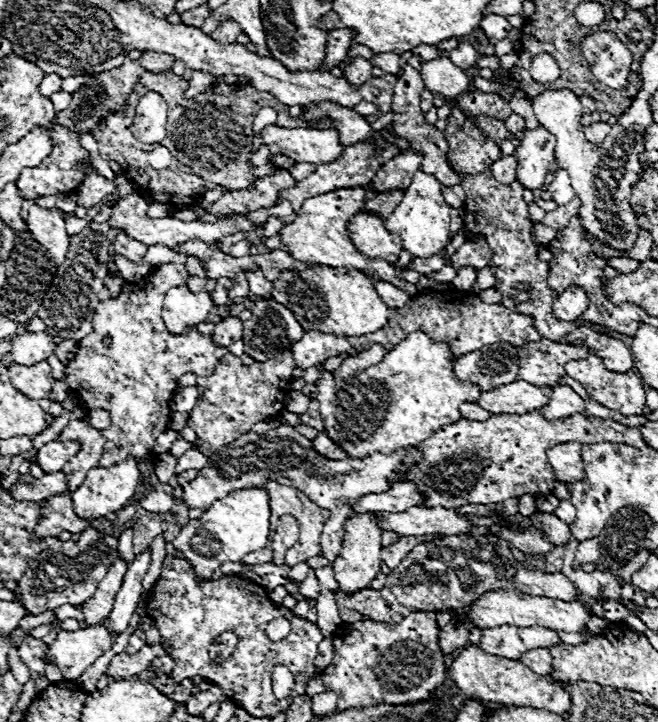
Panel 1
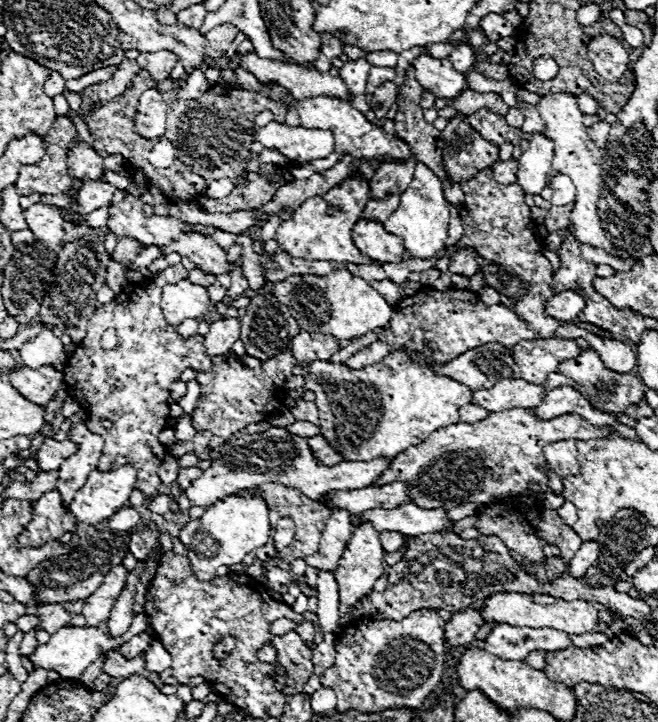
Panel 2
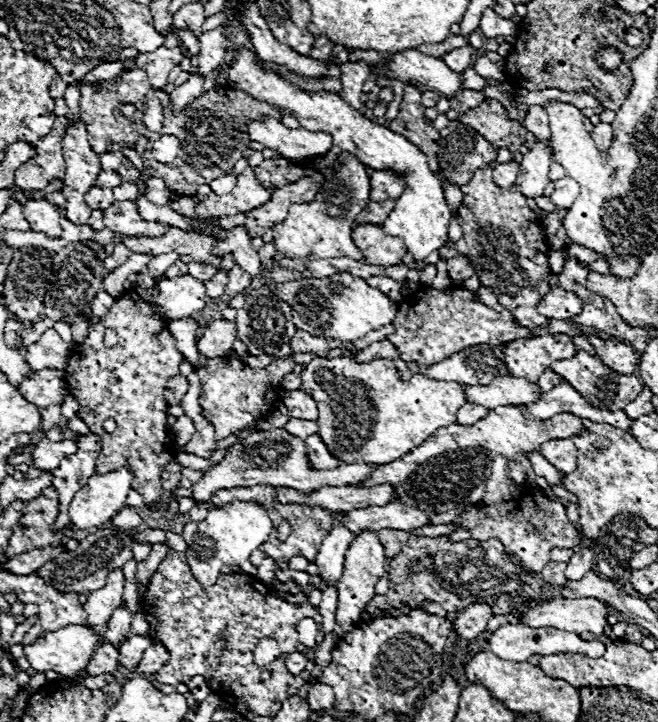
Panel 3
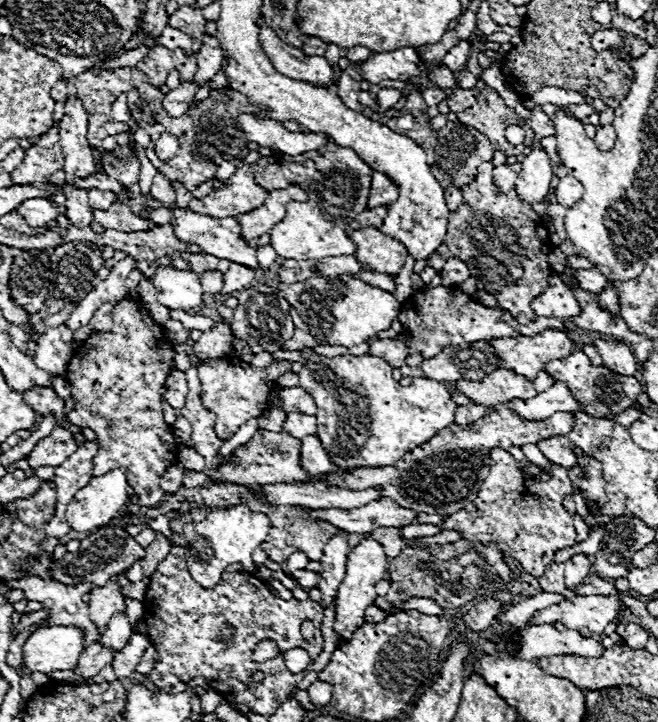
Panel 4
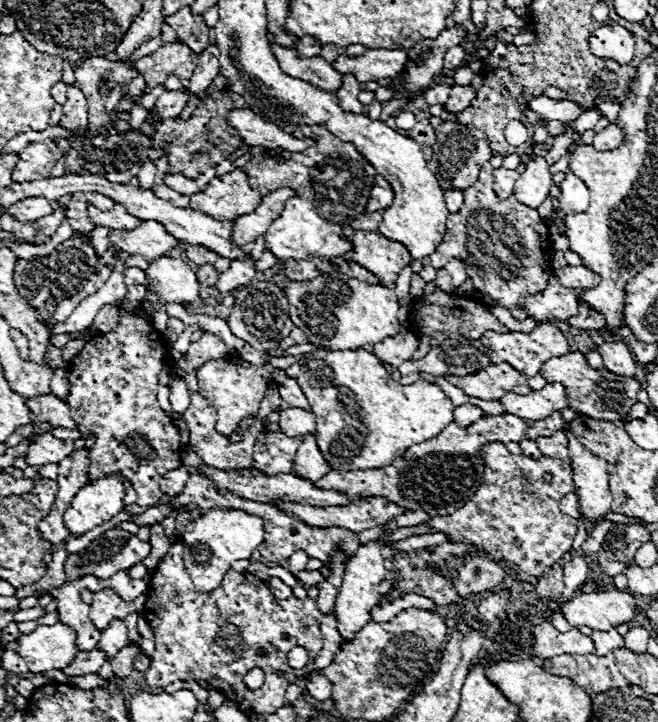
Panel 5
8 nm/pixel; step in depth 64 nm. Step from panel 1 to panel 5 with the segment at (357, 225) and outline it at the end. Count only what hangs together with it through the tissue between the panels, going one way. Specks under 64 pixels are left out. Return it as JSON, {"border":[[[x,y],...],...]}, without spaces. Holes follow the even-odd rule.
{"border":[[[354,230],[352,236],[352,252],[348,258],[364,266],[366,270],[372,270],[382,282],[388,282],[392,286],[400,274],[400,270],[410,264],[412,256],[400,242],[388,240],[378,232],[368,232],[368,230]]]}

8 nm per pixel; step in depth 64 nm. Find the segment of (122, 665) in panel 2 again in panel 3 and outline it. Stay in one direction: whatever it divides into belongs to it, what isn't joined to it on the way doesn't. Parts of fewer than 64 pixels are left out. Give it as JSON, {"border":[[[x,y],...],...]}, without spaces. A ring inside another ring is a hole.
{"border":[[[112,644],[98,646],[92,662],[86,666],[86,674],[90,676],[116,674],[116,670],[118,670],[118,648]]]}

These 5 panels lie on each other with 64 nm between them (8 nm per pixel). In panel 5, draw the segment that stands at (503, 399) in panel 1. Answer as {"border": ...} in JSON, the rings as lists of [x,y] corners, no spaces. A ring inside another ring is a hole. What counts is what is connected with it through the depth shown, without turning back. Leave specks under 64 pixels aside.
{"border":[[[492,364],[478,374],[450,378],[454,386],[464,390],[464,394],[480,400],[500,400],[504,394],[530,394],[532,388],[528,378],[520,372],[512,370],[508,364]]]}

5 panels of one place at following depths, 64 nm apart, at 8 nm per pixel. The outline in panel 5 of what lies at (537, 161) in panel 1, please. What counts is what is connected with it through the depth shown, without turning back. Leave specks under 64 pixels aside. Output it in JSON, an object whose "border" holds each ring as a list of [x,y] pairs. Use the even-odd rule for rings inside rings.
{"border":[[[534,156],[526,162],[526,170],[516,180],[514,196],[520,204],[538,208],[550,194],[552,184],[554,182],[550,174],[550,164],[546,162],[544,156]]]}

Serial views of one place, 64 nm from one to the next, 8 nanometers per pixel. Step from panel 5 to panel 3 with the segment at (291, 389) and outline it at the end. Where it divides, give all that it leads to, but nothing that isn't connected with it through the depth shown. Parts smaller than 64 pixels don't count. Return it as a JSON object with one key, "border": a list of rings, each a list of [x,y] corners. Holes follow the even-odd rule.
{"border":[[[284,390],[282,392],[282,404],[288,408],[288,414],[292,418],[308,418],[308,420],[318,420],[318,408],[316,402],[302,390]]]}

